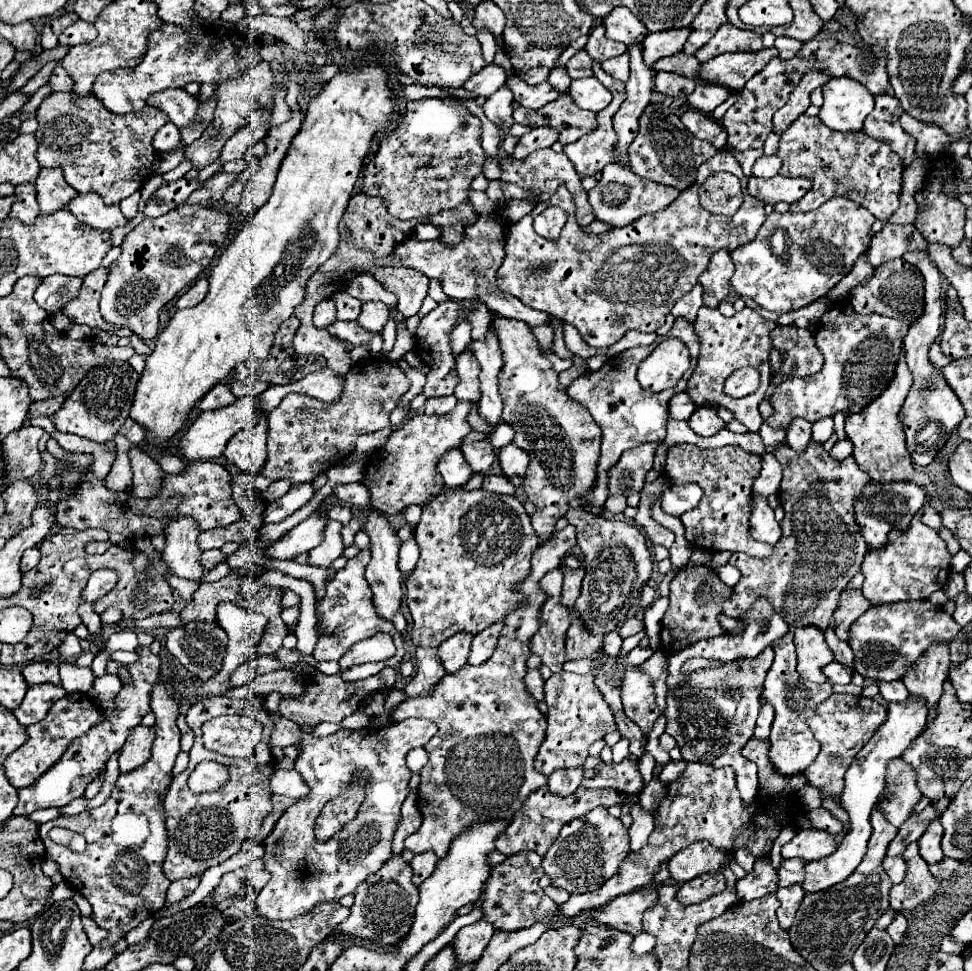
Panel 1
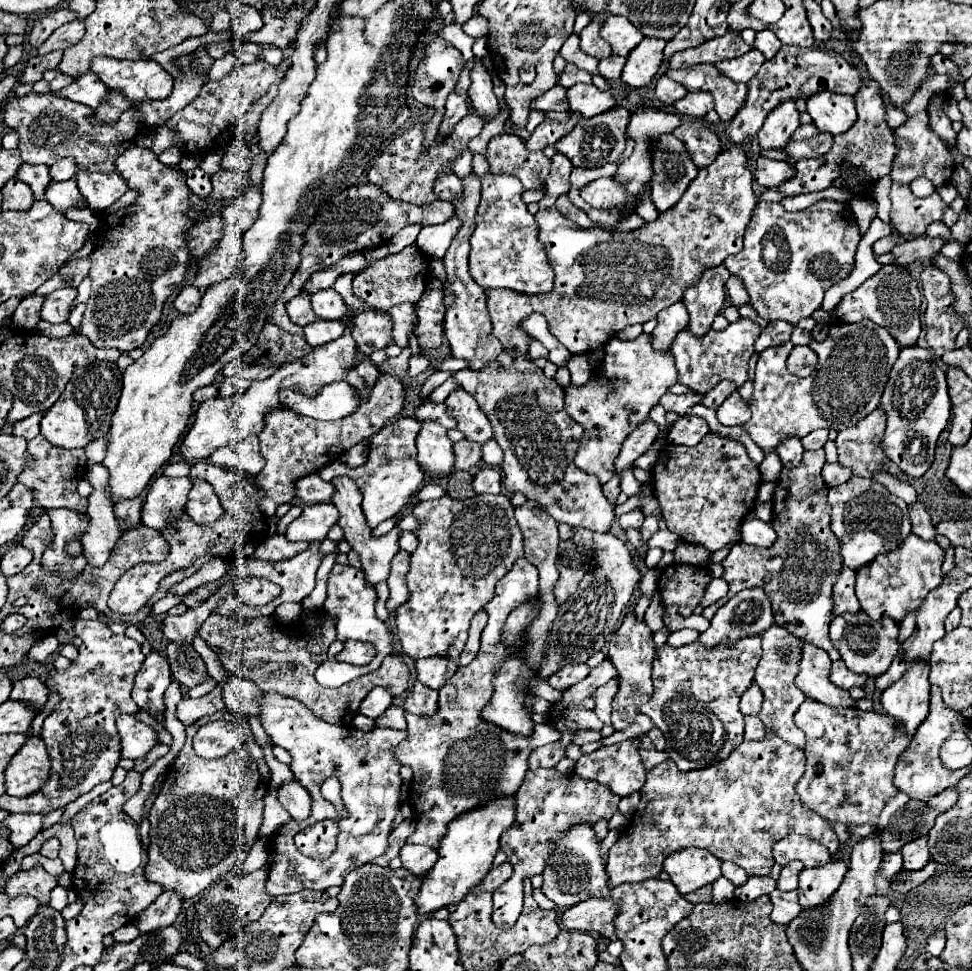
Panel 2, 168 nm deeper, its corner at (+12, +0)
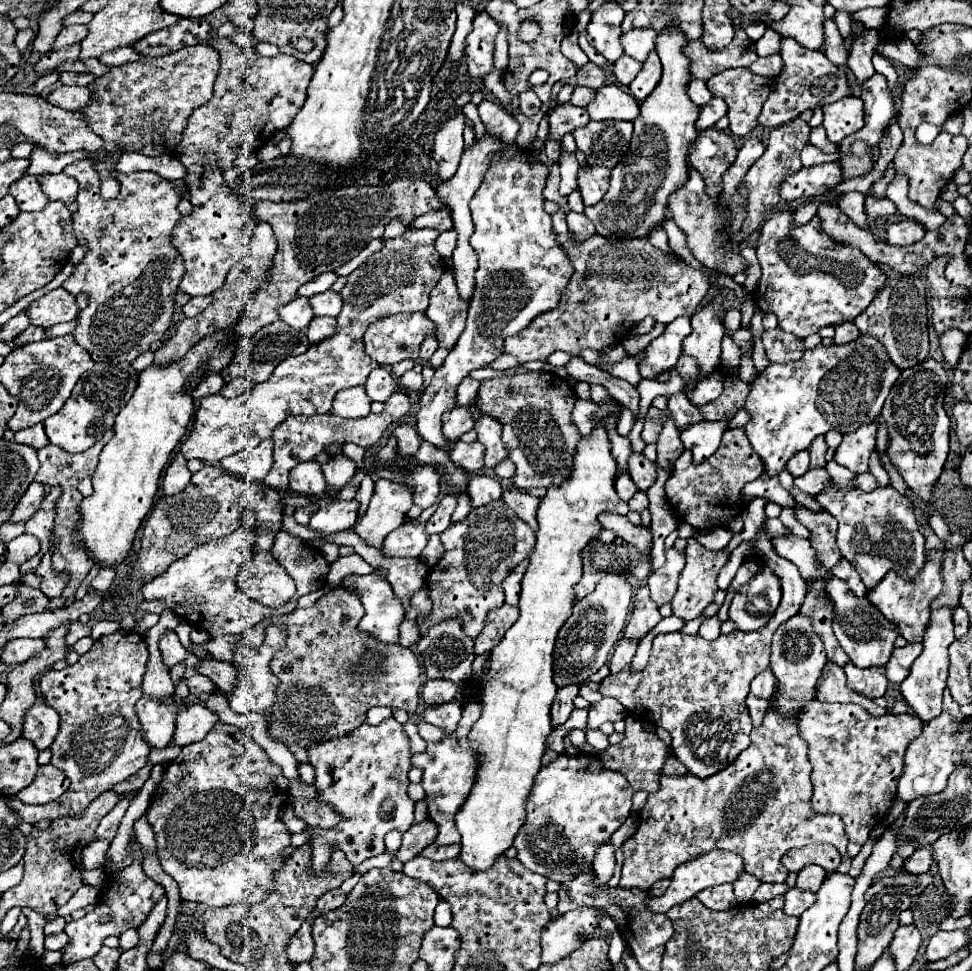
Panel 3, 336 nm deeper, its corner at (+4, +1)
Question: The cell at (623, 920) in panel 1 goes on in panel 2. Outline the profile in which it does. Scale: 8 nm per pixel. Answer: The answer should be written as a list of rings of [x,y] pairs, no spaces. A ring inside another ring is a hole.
[[[590,898],[576,906],[570,906],[562,918],[562,928],[578,930],[578,932],[600,932],[602,936],[616,940],[614,934],[614,916],[618,914],[618,906],[612,900]]]

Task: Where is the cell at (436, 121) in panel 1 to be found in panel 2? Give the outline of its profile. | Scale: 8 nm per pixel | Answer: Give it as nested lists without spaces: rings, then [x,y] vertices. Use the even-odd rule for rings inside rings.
[[[470,112],[466,118],[462,118],[456,124],[452,136],[448,136],[442,144],[434,142],[430,146],[430,150],[422,148],[424,124],[414,124],[404,134],[396,136],[392,142],[388,142],[386,150],[372,164],[368,178],[370,178],[372,184],[380,186],[388,196],[392,196],[396,200],[406,200],[410,204],[422,204],[422,206],[430,204],[430,202],[436,200],[436,196],[432,192],[434,180],[452,172],[452,168],[450,168],[452,160],[456,160],[468,148],[468,140],[478,136],[486,122],[488,120],[480,120],[480,116],[476,116],[476,112]]]

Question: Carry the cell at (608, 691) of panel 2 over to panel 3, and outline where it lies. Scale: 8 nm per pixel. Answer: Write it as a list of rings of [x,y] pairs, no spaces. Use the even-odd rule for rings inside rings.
[[[584,683],[584,687],[580,689],[580,695],[590,701],[590,703],[596,703],[602,699],[602,693],[600,693],[600,683]]]

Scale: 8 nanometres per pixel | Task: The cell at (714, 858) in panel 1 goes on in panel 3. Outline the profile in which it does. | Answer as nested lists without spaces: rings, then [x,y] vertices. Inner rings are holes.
[[[712,849],[696,859],[690,859],[686,863],[682,863],[680,867],[676,867],[674,875],[672,875],[672,883],[670,887],[666,889],[664,895],[660,897],[650,897],[650,903],[648,907],[654,911],[654,913],[666,913],[670,907],[674,905],[680,905],[688,899],[692,899],[698,891],[706,889],[706,887],[714,887],[714,885],[722,885],[722,883],[732,883],[736,879],[736,875],[744,869],[744,863],[742,859],[732,853],[732,851],[720,851],[720,849]]]

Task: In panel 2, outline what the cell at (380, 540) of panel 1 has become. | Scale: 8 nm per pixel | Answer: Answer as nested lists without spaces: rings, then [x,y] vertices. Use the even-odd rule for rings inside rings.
[[[338,476],[332,480],[332,486],[336,488],[336,496],[332,496],[332,504],[340,510],[340,528],[344,530],[344,538],[346,542],[360,554],[360,560],[362,560],[362,570],[366,574],[366,580],[370,584],[378,584],[382,580],[388,578],[388,572],[390,572],[390,562],[392,558],[398,554],[400,550],[400,544],[398,544],[398,538],[402,534],[402,530],[396,526],[396,530],[390,530],[388,534],[380,536],[380,538],[372,538],[372,530],[366,526],[366,520],[364,520],[364,514],[362,514],[362,508],[360,508],[360,502],[362,502],[362,494],[360,490],[356,488],[356,482],[350,480],[350,478],[344,478],[344,476]]]

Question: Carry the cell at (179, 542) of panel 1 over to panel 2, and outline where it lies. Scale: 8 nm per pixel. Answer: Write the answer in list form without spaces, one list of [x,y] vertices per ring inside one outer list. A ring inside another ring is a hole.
[[[158,476],[146,494],[142,506],[142,522],[154,530],[164,530],[174,516],[178,516],[188,500],[192,488],[190,478],[168,478]]]

